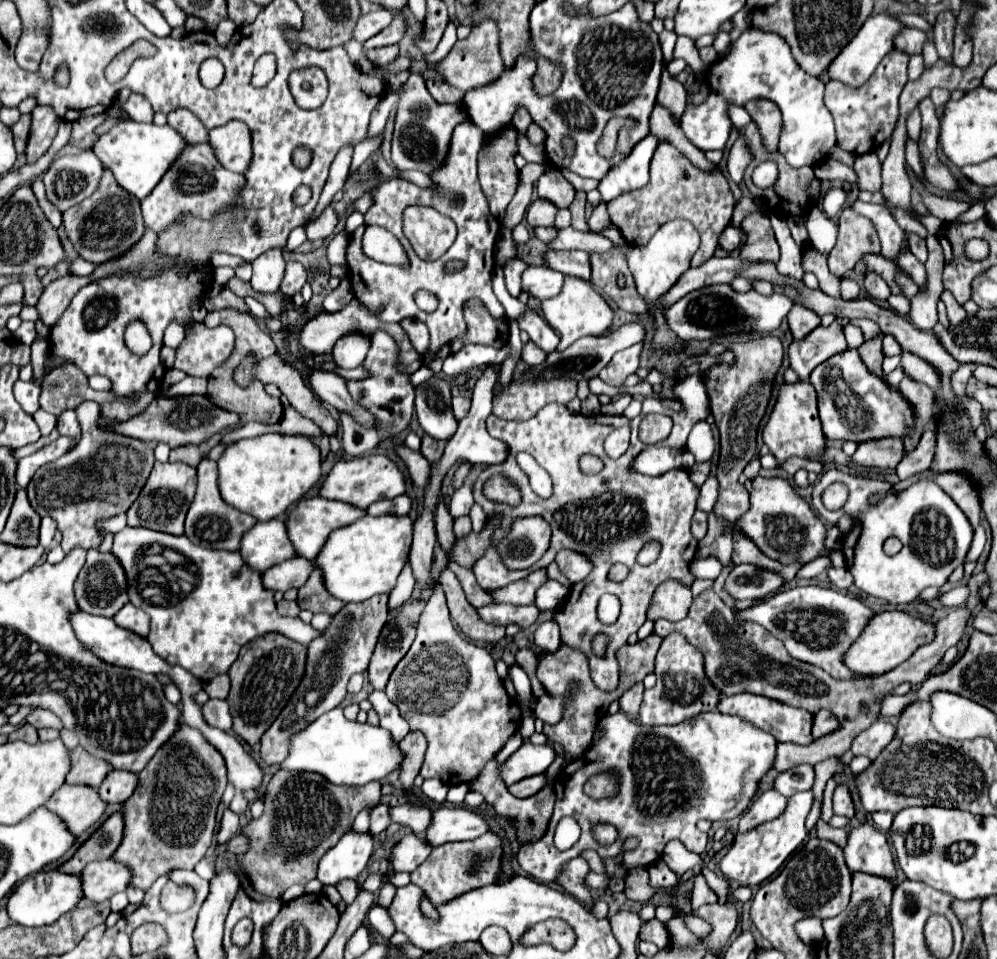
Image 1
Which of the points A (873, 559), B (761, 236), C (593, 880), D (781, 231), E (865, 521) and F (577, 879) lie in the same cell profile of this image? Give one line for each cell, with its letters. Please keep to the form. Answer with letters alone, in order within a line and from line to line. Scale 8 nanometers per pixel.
A E
B
C
D
F

